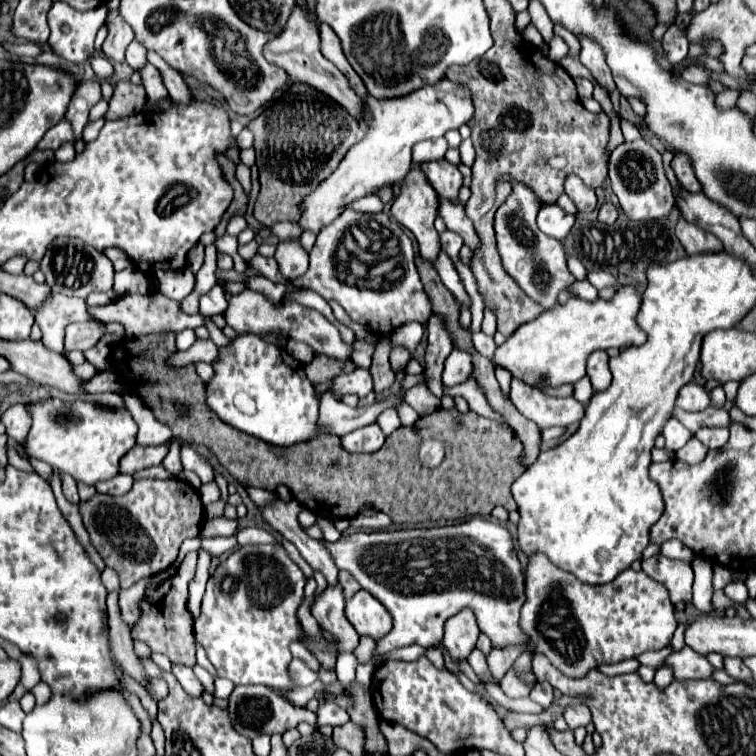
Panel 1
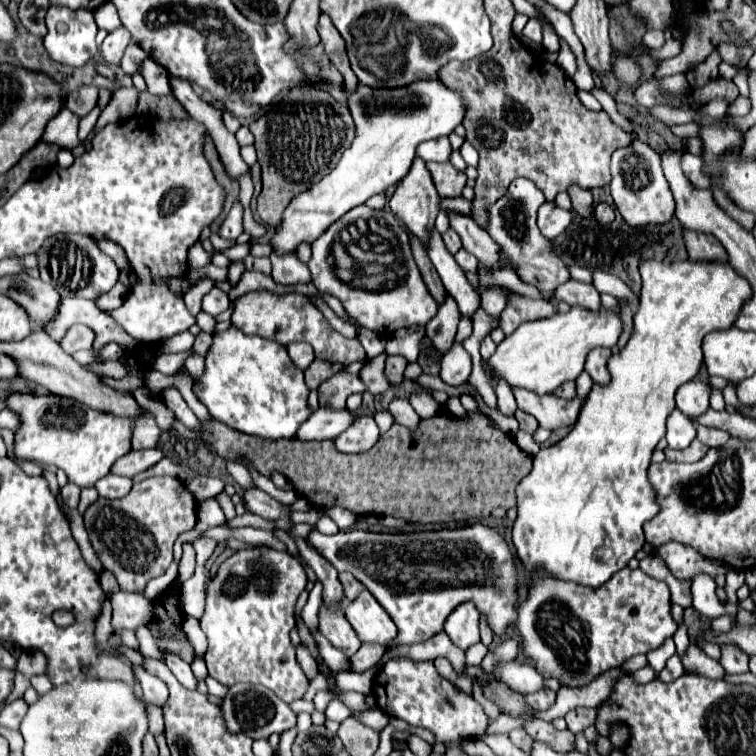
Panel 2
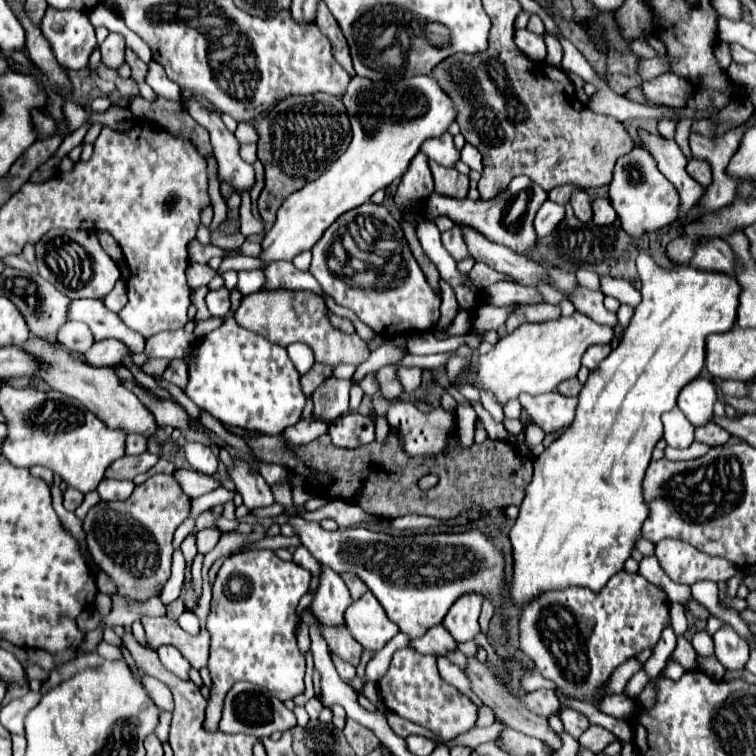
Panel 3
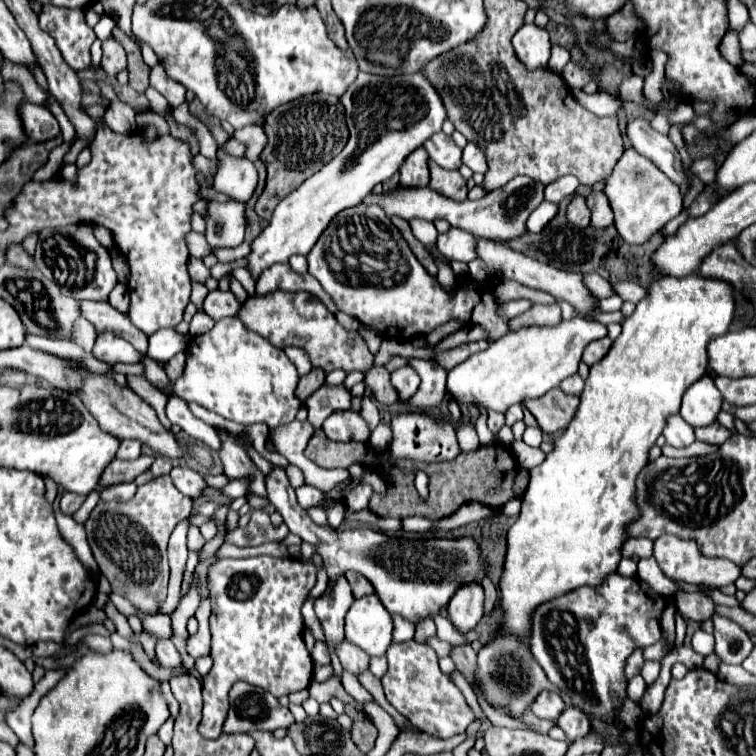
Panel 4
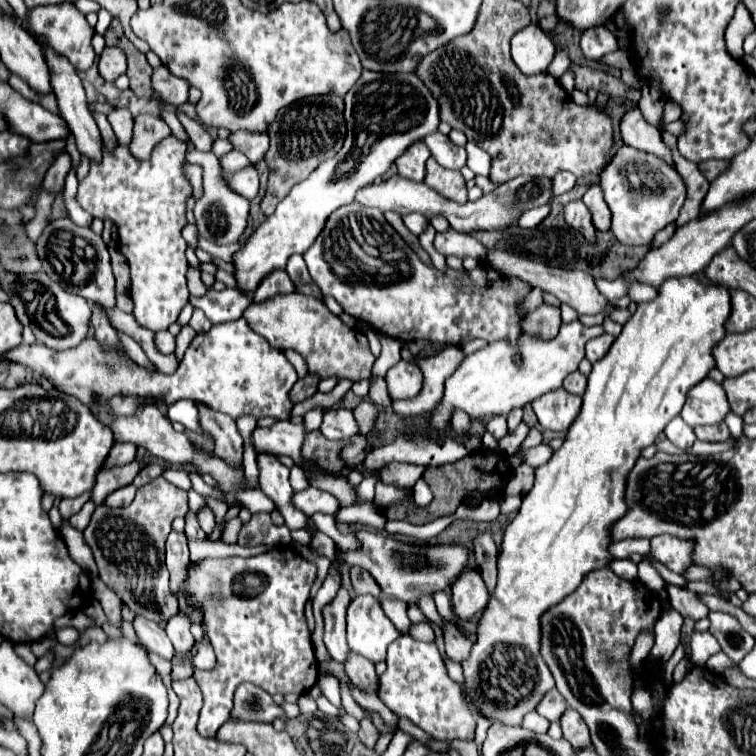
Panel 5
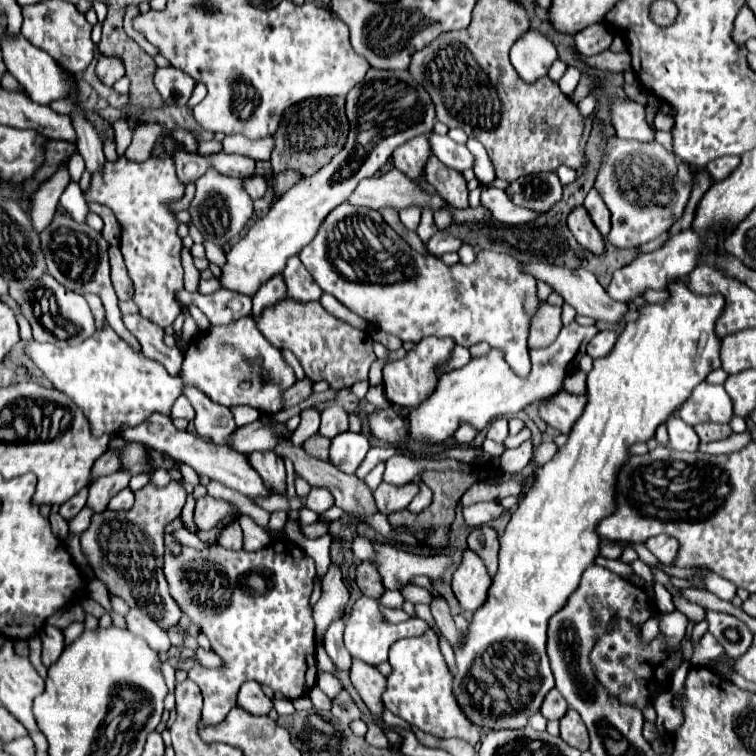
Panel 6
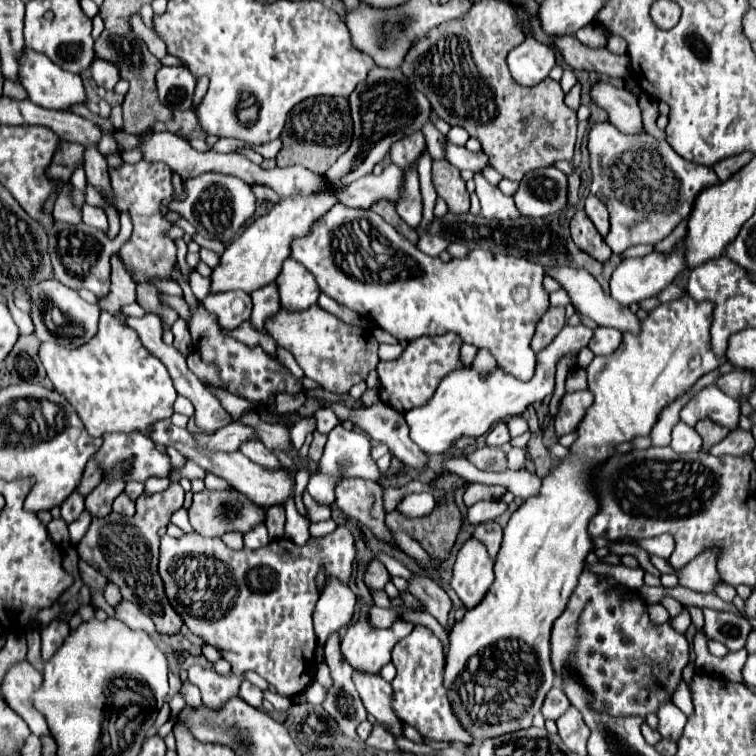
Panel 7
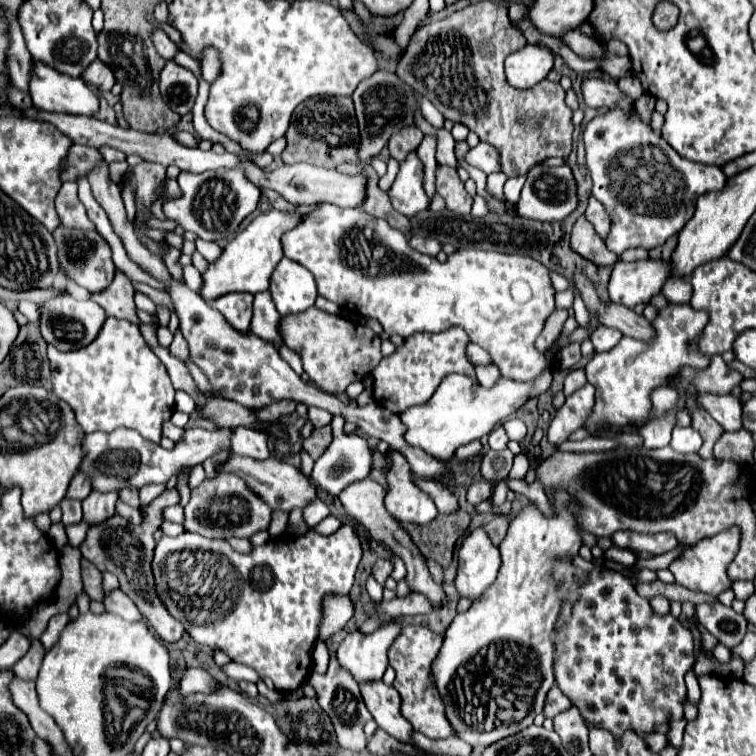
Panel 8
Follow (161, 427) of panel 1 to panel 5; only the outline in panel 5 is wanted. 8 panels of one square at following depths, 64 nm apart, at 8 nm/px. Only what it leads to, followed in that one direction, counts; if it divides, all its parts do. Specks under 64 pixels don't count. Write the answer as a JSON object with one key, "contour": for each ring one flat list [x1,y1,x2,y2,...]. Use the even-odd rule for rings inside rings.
{"contour":[[114,444,110,454,104,460,104,468,112,468,112,466,122,466,132,462,136,456,136,446,134,444]]}

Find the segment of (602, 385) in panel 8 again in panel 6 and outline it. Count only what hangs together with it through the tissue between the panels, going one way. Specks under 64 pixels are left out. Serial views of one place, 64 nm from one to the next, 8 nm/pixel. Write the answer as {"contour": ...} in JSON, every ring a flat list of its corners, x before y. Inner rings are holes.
{"contour":[[672,282,668,292,670,298,666,302,646,304,640,310,638,322,624,326,608,356,594,360,594,368,588,374,588,406,584,414,574,424,566,446,540,468,534,486,526,498,522,498,500,538,500,562,488,598,474,612,468,632,462,634,460,644,454,648,456,672,452,674,452,692,464,716,478,728,524,728,528,718,540,710,544,696,554,688,546,654,548,622,564,608,570,594,578,588,582,572,598,556,600,538,594,526,600,518,612,514,612,488,620,464,628,458,628,446,650,440,656,428,688,400,694,386,698,386,708,372,720,368,720,342,714,334,714,322,724,308,724,298,720,294,696,296,682,282]]}

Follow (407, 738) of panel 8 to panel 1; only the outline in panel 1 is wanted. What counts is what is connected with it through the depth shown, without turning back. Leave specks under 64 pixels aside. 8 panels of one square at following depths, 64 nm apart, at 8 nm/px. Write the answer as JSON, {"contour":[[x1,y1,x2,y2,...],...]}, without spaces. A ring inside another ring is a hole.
{"contour":[[326,588,318,602,312,606,312,616,318,620,324,632,336,638,340,652,354,652,360,642,360,636,344,616,344,606,346,602,342,596,342,588]]}

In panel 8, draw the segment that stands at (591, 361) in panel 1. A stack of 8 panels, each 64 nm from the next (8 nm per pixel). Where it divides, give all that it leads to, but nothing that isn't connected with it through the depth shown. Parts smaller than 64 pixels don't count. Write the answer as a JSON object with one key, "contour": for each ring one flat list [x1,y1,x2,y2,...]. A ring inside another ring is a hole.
{"contour":[[610,326,596,328,592,332,592,336,590,336,596,352,608,352,608,350,612,350,620,342,620,338,622,338,622,332,616,332,616,328,610,328]]}

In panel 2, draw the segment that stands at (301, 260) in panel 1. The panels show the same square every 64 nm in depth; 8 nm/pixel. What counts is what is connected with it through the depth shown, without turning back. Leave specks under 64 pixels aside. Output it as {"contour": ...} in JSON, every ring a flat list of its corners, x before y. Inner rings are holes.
{"contour":[[270,254,270,260,272,260,272,280,276,284,294,286,294,284,310,284,312,282,308,266,300,264,300,260,296,260,296,254,292,254,292,256]]}

